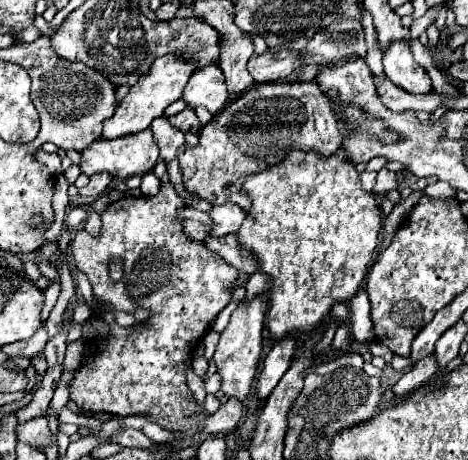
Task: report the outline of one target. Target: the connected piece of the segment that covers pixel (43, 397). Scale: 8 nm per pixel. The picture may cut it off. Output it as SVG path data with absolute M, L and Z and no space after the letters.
M55 365L55 367L47 369L47 373L43 375L43 379L39 383L39 389L37 389L33 401L27 407L23 407L23 409L17 411L17 421L19 423L25 423L25 421L31 421L33 417L45 415L61 373L63 373L63 365Z

